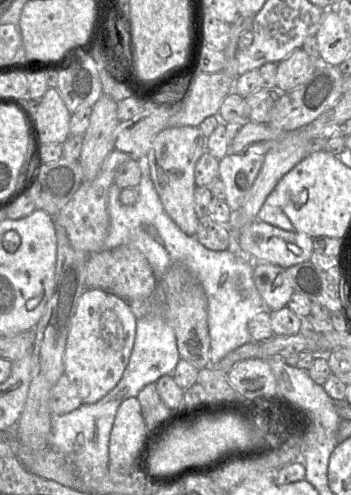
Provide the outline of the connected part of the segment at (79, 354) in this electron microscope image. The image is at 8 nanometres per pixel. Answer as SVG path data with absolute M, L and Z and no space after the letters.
M86 289L71 322L65 353L65 374L77 386L83 404L96 403L120 381L129 363L137 318L123 298L101 289Z

